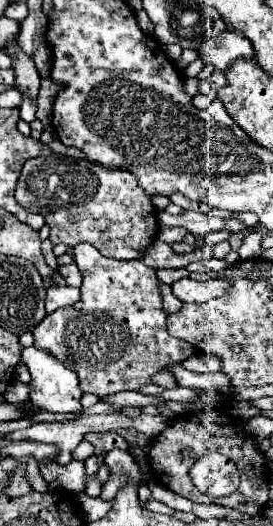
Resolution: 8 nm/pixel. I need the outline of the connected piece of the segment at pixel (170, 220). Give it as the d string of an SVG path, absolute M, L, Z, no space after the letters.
M158 211L158 225L160 227L184 227L186 231L190 231L192 235L208 235L212 231L220 231L224 229L224 221L212 215L204 215L204 213L196 213L196 211L184 211L182 215L168 215L166 211Z

